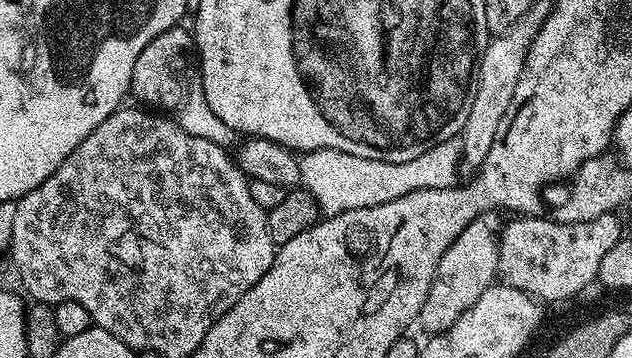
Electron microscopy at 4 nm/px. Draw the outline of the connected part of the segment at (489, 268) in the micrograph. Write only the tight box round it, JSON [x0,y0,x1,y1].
[418,211,501,335]

